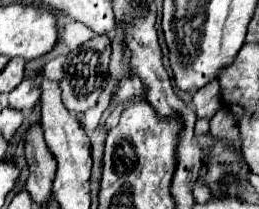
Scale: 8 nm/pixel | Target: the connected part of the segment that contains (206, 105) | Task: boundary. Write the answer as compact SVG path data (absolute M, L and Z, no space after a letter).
M211 81L209 85L205 85L203 89L199 89L193 95L193 103L195 103L195 113L197 117L203 119L211 119L217 109L221 107L221 91L219 91L219 83Z

